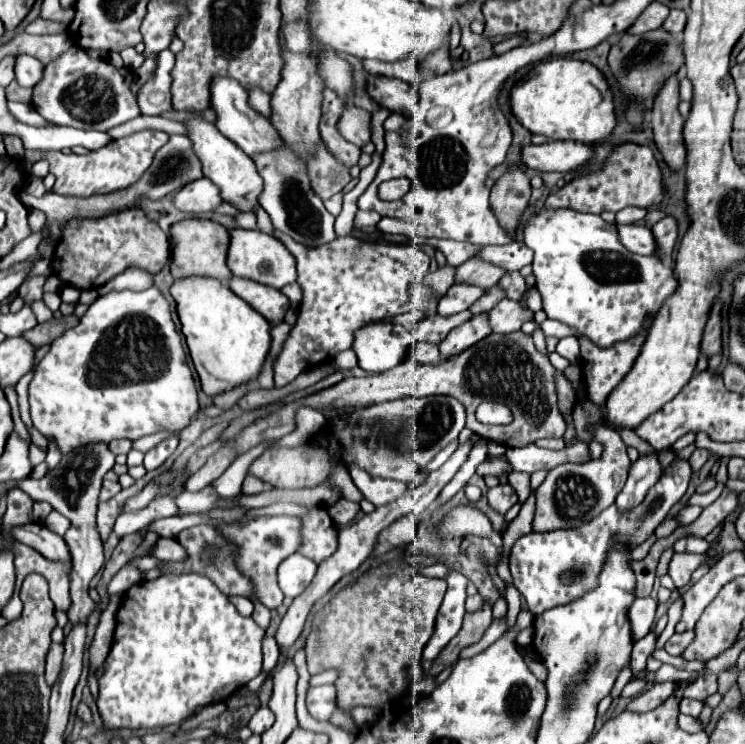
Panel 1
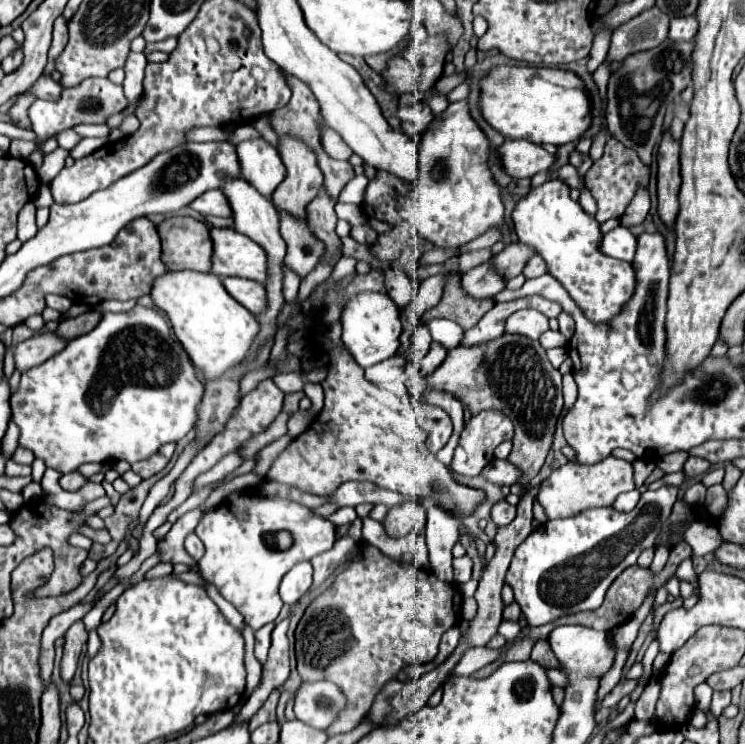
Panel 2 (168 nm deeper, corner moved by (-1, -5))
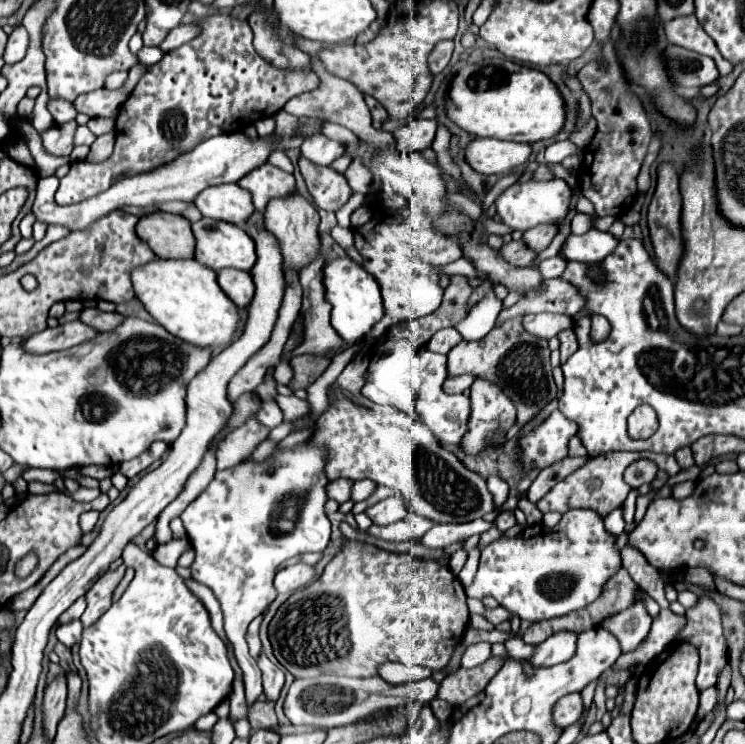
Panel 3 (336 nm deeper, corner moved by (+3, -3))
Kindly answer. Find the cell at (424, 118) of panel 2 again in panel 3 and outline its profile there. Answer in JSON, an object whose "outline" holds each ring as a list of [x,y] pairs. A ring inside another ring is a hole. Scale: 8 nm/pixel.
{"outline":[[[413,118],[405,126],[397,128],[393,132],[395,142],[401,152],[411,154],[411,152],[421,152],[431,146],[435,138],[437,122],[435,120],[425,120],[425,118]]]}

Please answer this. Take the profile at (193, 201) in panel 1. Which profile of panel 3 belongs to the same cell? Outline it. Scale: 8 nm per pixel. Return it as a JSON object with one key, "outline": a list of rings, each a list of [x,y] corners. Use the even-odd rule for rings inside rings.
{"outline":[[[221,184],[205,188],[193,204],[205,218],[223,220],[241,226],[249,214],[253,214],[255,206],[251,204],[249,192],[241,190],[237,184]]]}

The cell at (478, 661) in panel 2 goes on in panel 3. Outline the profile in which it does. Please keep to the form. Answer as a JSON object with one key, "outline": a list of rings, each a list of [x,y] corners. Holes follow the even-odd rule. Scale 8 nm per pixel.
{"outline":[[[321,674],[317,678],[295,680],[291,684],[287,698],[285,698],[285,716],[291,720],[291,724],[307,724],[307,726],[317,726],[317,728],[345,726],[349,722],[363,720],[377,710],[401,706],[403,702],[417,700],[417,702],[427,704],[431,698],[437,696],[437,690],[439,690],[439,682],[435,682],[433,678],[425,678],[415,684],[393,686],[389,682],[383,682],[379,676],[361,680],[361,678],[339,678],[333,674]],[[333,698],[335,702],[331,702]]]}

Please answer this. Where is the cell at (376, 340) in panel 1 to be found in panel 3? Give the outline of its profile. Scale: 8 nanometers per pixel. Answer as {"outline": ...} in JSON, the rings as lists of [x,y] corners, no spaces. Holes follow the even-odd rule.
{"outline":[[[351,258],[329,260],[329,266],[325,266],[325,298],[329,298],[333,306],[331,326],[347,344],[355,344],[363,340],[385,314],[377,280]]]}

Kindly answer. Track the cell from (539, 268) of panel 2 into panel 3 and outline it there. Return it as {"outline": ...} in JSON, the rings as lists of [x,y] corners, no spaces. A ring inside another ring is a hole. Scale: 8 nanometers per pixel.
{"outline":[[[553,256],[553,258],[547,258],[547,260],[541,260],[539,262],[539,272],[543,278],[557,278],[561,276],[561,272],[565,270],[565,260],[561,256]]]}

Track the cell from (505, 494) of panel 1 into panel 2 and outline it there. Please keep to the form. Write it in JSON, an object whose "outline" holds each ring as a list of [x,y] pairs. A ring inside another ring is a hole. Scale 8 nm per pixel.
{"outline":[[[497,502],[495,506],[493,506],[493,510],[491,510],[491,518],[493,518],[493,522],[497,524],[497,526],[507,526],[507,524],[511,524],[513,522],[513,518],[515,518],[515,506],[511,506],[509,502]]]}

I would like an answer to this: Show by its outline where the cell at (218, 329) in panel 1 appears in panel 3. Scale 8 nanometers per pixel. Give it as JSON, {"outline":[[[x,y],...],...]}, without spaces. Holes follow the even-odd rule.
{"outline":[[[153,260],[135,268],[131,282],[137,298],[153,320],[197,348],[215,350],[227,346],[239,330],[239,308],[233,306],[233,300],[219,288],[217,274],[197,260]]]}

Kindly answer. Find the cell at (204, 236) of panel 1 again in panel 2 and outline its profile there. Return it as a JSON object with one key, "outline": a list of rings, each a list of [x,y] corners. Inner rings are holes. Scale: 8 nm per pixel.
{"outline":[[[171,216],[157,224],[161,258],[167,270],[211,270],[213,242],[205,222],[185,216]]]}

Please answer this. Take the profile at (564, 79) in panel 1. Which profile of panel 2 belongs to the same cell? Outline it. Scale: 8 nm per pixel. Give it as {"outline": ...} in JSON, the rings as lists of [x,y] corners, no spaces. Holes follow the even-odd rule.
{"outline":[[[497,66],[479,80],[479,110],[487,124],[491,124],[505,138],[529,140],[533,144],[567,144],[577,142],[591,126],[589,98],[581,78],[569,70],[545,66]]]}

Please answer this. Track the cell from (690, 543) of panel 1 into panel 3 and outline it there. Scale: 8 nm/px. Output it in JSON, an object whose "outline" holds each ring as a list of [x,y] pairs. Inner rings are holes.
{"outline":[[[701,594],[697,604],[687,608],[687,612],[693,612],[693,622],[685,626],[681,632],[681,640],[693,642],[693,646],[699,648],[701,664],[697,674],[697,688],[705,690],[713,684],[717,684],[717,676],[721,668],[727,664],[725,658],[725,636],[721,626],[721,612],[715,600],[709,594]]]}

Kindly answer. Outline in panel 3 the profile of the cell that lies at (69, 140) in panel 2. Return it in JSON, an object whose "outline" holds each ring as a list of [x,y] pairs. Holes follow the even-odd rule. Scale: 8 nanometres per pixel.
{"outline":[[[77,126],[77,130],[75,130],[75,144],[91,146],[93,142],[95,142],[95,134],[87,126]]]}

